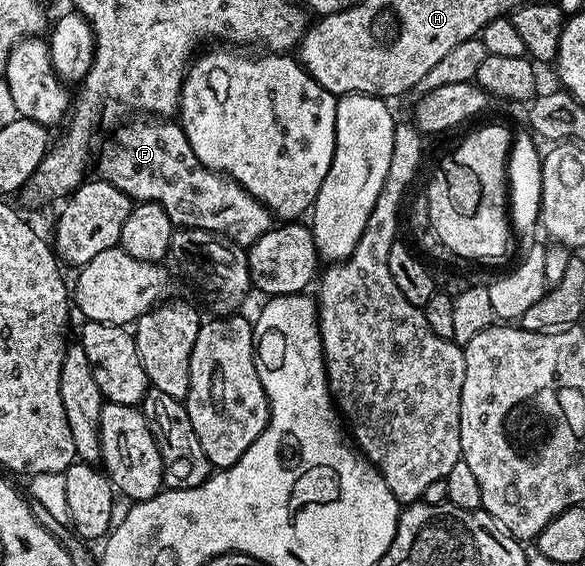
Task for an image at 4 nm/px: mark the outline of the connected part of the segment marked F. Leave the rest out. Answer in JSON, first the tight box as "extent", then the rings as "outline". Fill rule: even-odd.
{"extent":[97,116,273,247],"outline":[[[147,116],[144,122],[135,122],[128,130],[123,130],[112,142],[103,146],[103,151],[98,151],[97,166],[99,162],[98,177],[104,182],[111,182],[118,190],[125,192],[136,203],[156,202],[165,208],[172,227],[201,228],[214,234],[220,234],[236,242],[241,247],[249,247],[257,244],[265,232],[269,232],[273,225],[271,209],[261,200],[257,200],[241,184],[237,184],[228,178],[226,174],[218,174],[216,170],[210,170],[203,166],[201,160],[197,160],[197,152],[189,145],[182,125],[175,120],[164,120],[159,116]]]}

